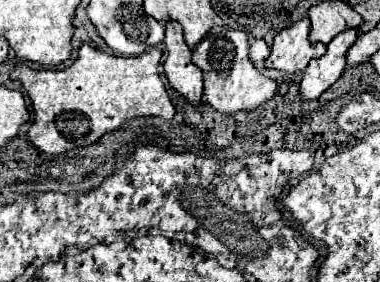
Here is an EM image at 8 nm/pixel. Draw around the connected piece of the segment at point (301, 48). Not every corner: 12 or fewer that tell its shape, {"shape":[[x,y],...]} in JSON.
{"shape":[[308,18],[274,36],[266,68],[300,72],[326,46],[310,42]]}

